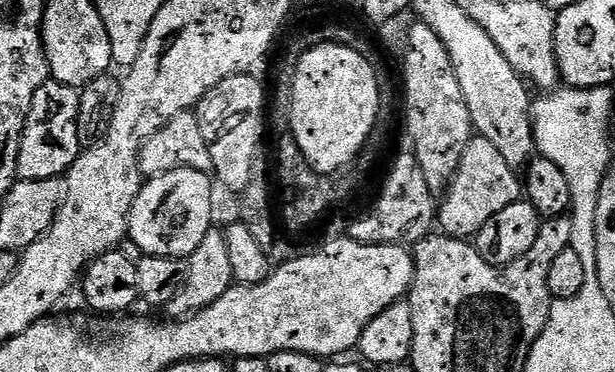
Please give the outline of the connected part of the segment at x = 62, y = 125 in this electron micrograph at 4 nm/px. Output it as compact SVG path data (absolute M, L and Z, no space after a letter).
M48 78L41 89L33 96L33 105L29 105L29 117L19 146L17 157L18 178L29 181L45 181L66 176L67 171L81 154L77 137L77 109L79 91L76 88Z

